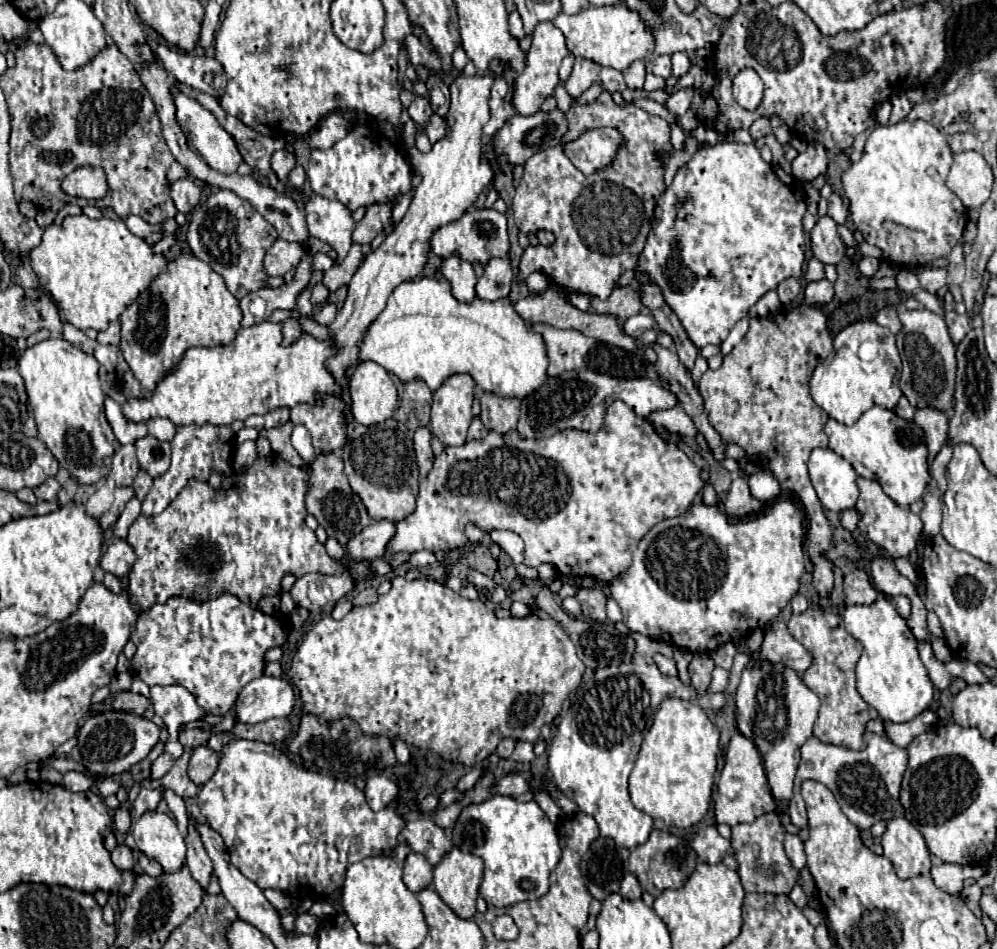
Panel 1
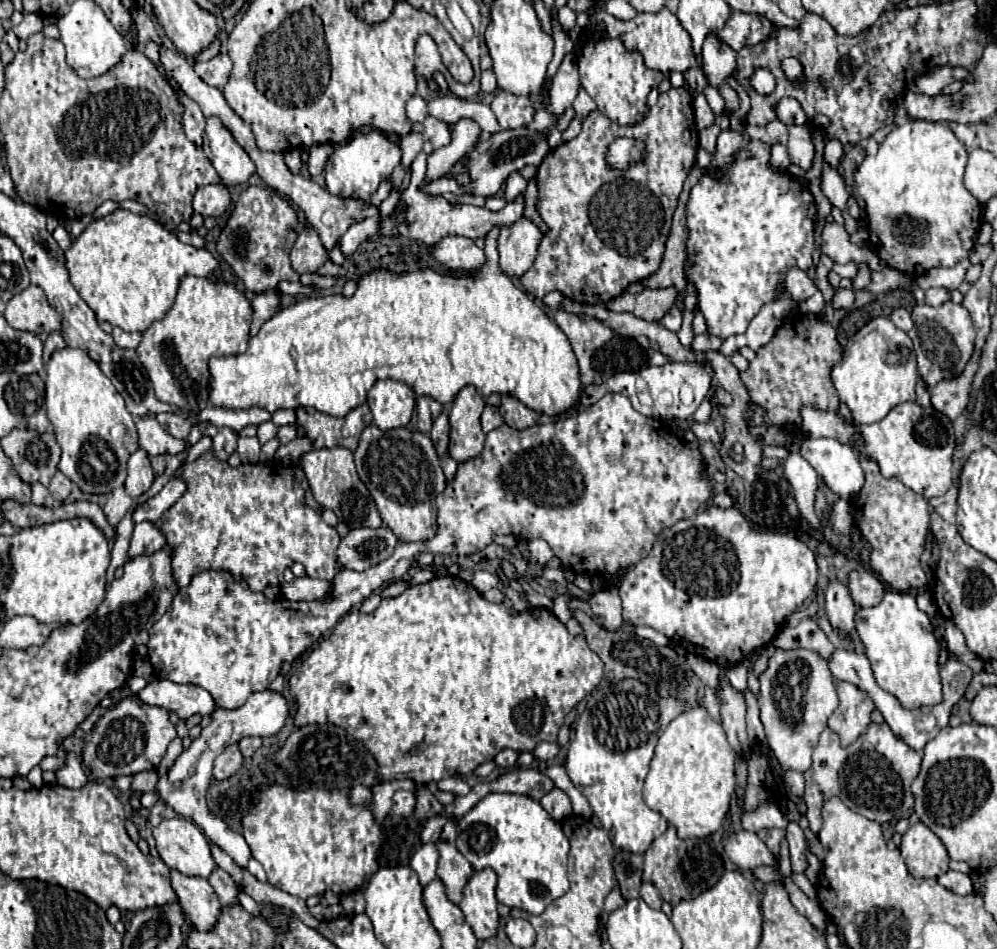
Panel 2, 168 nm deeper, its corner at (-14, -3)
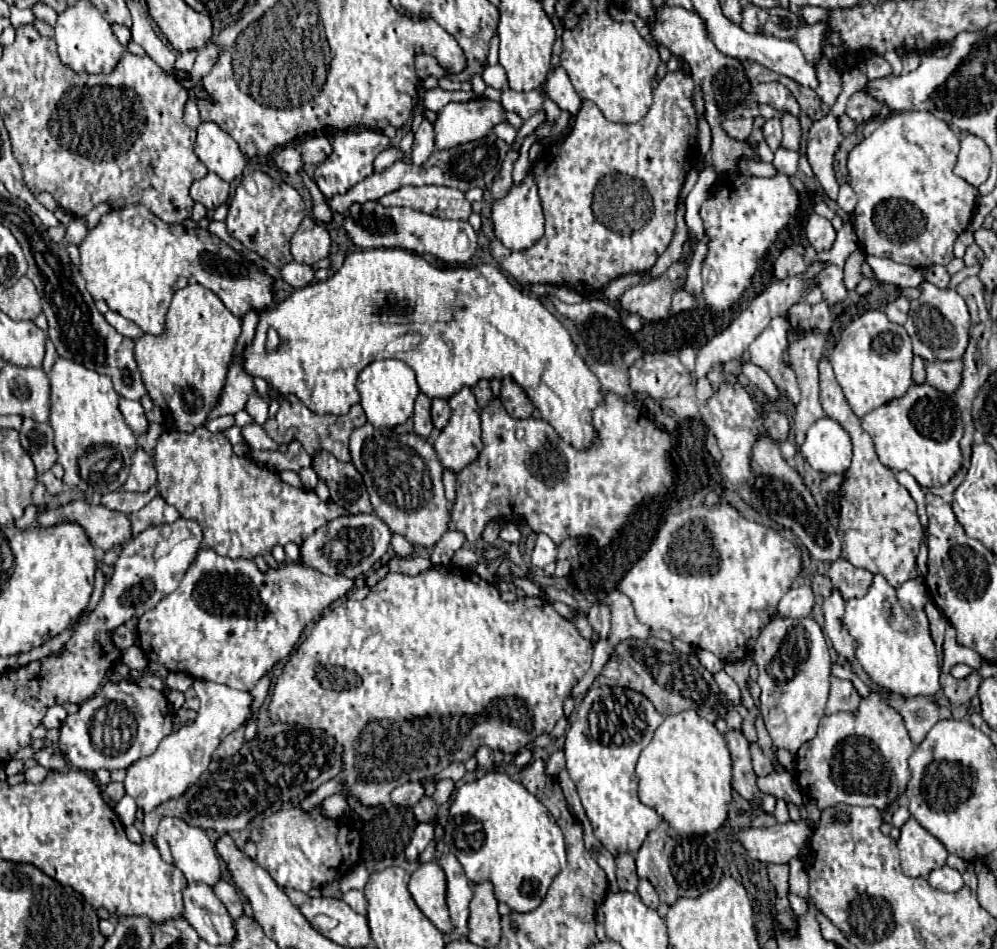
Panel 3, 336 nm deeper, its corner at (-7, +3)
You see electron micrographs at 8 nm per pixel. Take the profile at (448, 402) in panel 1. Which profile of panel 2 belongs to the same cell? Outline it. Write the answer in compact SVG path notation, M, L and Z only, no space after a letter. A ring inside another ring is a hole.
M464 386L450 406L450 448L448 454L456 462L476 458L484 448L484 432L480 428L480 414L484 398L474 386Z

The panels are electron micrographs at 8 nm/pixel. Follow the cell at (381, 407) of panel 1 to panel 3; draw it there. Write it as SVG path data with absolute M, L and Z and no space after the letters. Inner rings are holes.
M377 360L371 362L357 378L357 392L361 396L361 406L367 414L367 420L375 428L393 428L405 424L413 414L415 398L419 396L419 386L415 380L415 372L401 360Z

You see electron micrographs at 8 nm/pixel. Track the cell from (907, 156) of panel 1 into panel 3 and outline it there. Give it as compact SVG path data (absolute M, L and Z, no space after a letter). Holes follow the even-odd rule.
M897 112L897 114L891 114L887 118L883 118L879 122L879 126L875 128L875 132L871 136L867 136L863 142L859 142L851 154L849 154L849 160L847 160L847 168L849 168L849 186L855 190L859 202L851 214L851 222L853 222L853 228L855 228L855 234L859 238L859 246L865 254L871 254L871 256L881 256L881 258L891 258L899 264L909 264L909 266L915 266L915 268L927 268L931 264L947 264L951 258L953 258L953 244L957 240L957 236L967 230L969 222L971 222L971 216L973 216L973 208L975 208L975 200L979 196L979 190L975 186L971 186L969 182L965 182L963 178L955 176L953 174L953 166L955 166L955 160L957 160L957 152L959 152L959 136L949 128L949 124L945 120L939 120L935 118L931 112Z

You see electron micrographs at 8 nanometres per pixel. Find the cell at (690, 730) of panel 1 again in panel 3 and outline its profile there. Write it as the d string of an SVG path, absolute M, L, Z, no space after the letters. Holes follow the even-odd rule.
M685 710L673 716L665 716L661 726L655 730L651 744L641 752L637 762L639 778L639 800L653 808L667 824L669 836L679 834L713 834L727 818L727 808L731 802L731 756L727 742L717 732L717 728L703 720L695 710Z

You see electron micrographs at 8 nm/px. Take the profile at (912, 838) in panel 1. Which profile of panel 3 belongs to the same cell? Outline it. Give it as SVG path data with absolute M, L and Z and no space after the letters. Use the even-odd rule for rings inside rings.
M909 818L901 828L897 848L905 876L927 878L929 872L943 866L949 856L945 846L935 836L931 836L915 818Z

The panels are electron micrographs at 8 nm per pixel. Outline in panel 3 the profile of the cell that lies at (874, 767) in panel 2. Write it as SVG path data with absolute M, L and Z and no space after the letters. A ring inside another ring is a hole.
M871 692L861 700L857 712L835 712L821 718L815 738L797 752L797 780L819 810L841 802L885 810L905 792L911 778L907 760L913 752L915 744L899 712L895 712L879 692Z

